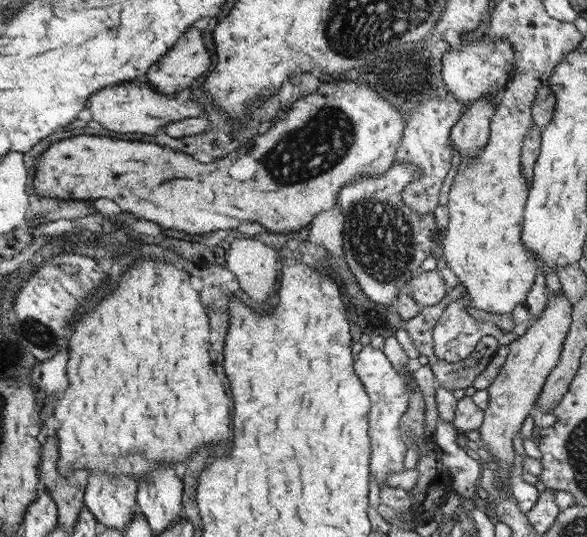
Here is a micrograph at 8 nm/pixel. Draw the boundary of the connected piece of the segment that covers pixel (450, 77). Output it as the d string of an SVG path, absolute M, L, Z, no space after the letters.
M484 37L444 53L442 83L446 87L446 93L452 95L456 101L460 101L466 109L470 103L480 101L484 97L498 99L498 93L506 89L506 83L512 73L512 65L514 65L514 49L510 45L510 39Z

